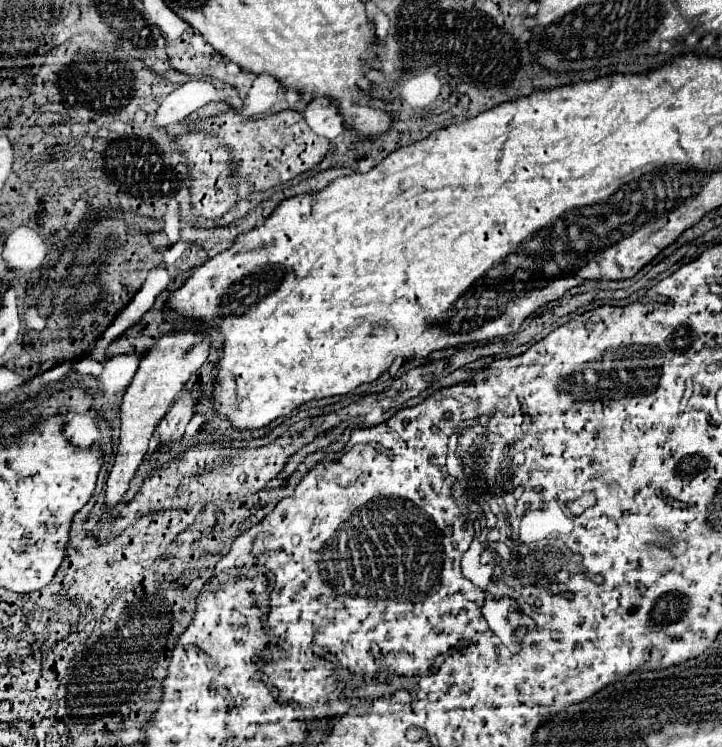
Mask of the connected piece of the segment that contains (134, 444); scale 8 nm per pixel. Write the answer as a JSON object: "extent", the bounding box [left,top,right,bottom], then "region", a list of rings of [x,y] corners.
{"extent":[105,329,211,507],"region":[[[179,329],[175,333],[169,333],[161,337],[145,355],[141,361],[121,405],[121,437],[119,437],[119,451],[115,455],[115,465],[113,471],[109,473],[107,479],[107,491],[105,499],[109,507],[115,507],[121,497],[129,489],[129,481],[133,479],[137,467],[141,465],[149,439],[167,413],[169,405],[177,399],[177,395],[183,391],[185,383],[189,377],[207,361],[209,357],[209,347],[211,347],[211,337],[209,335],[197,335],[197,329]]]}

